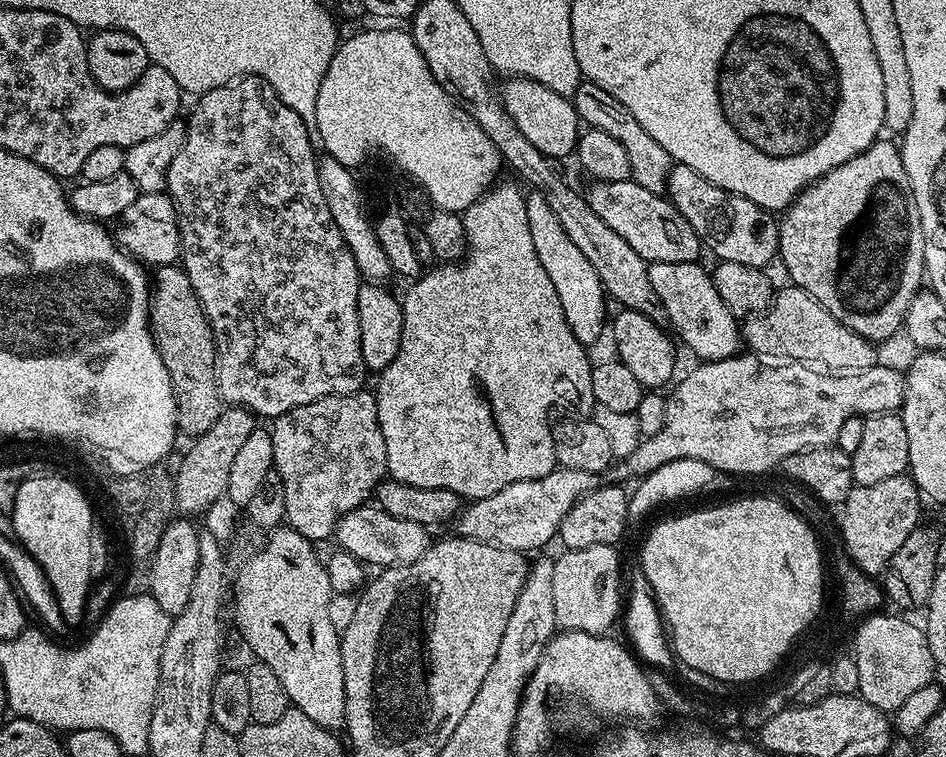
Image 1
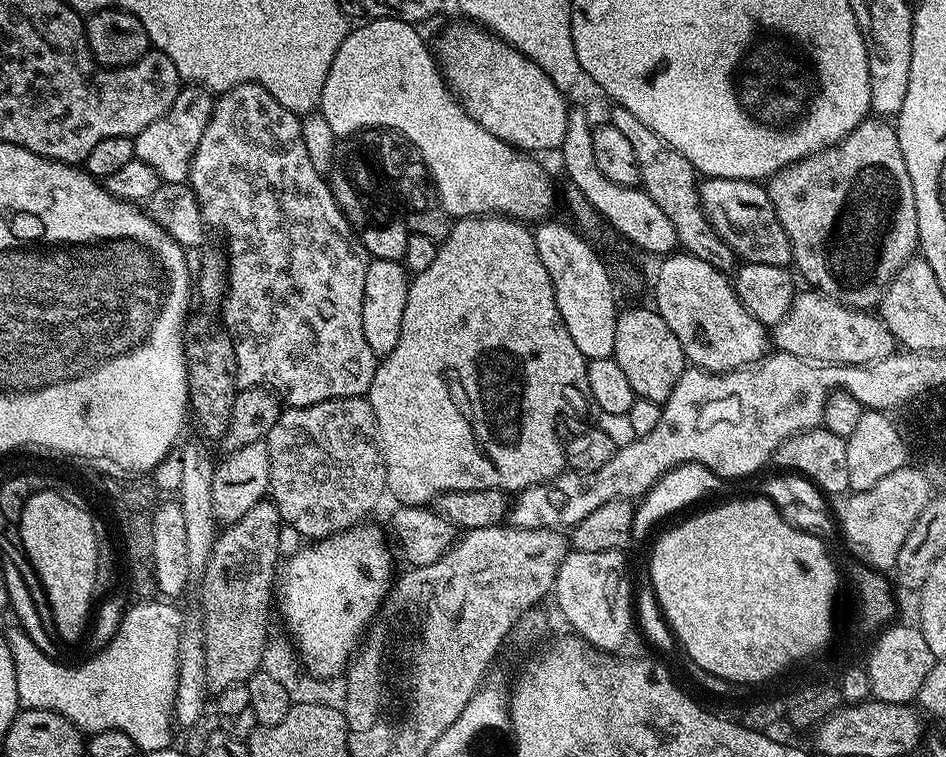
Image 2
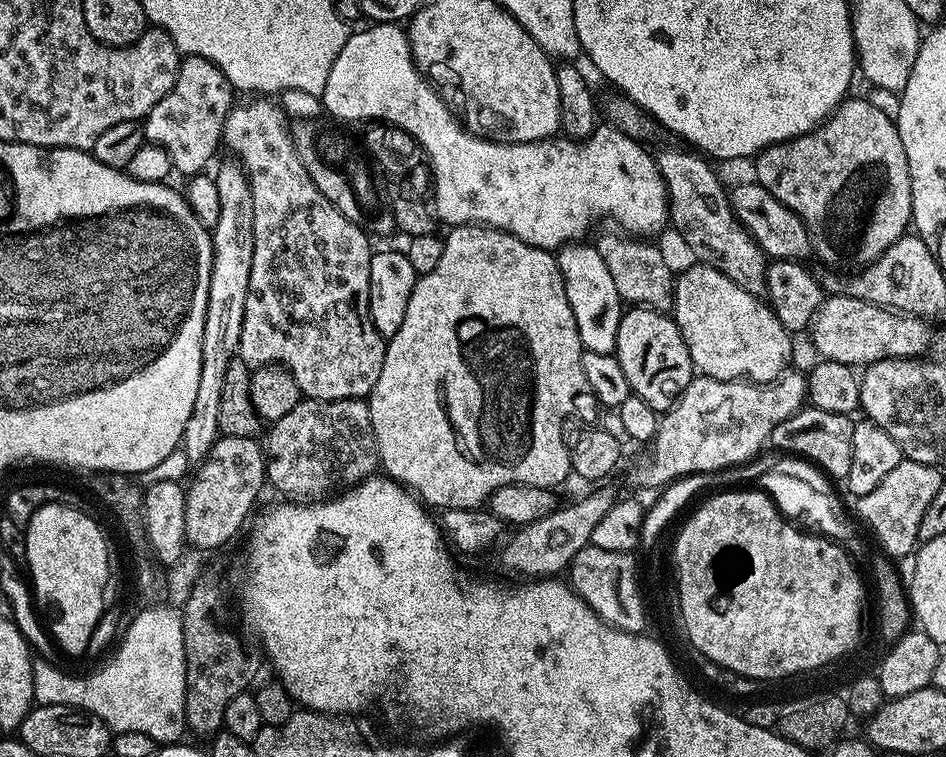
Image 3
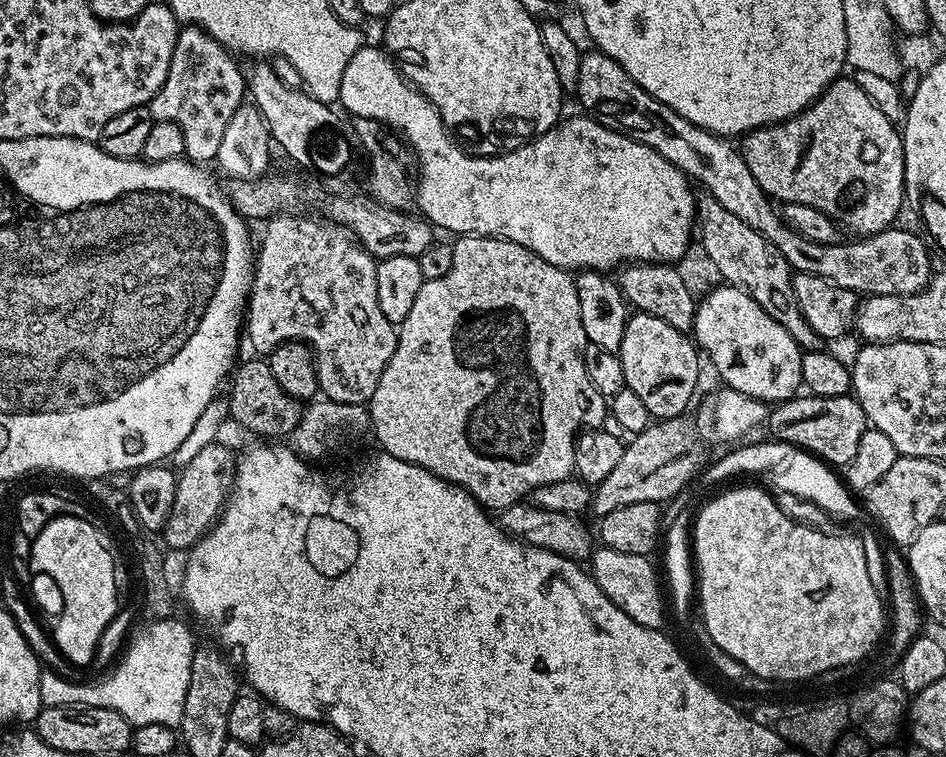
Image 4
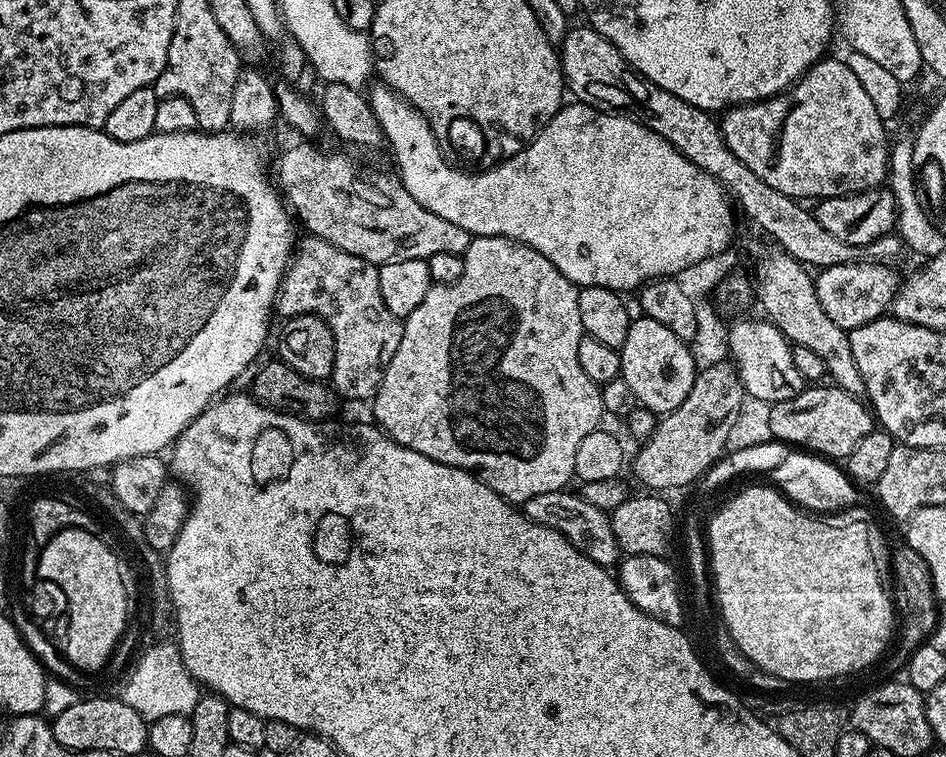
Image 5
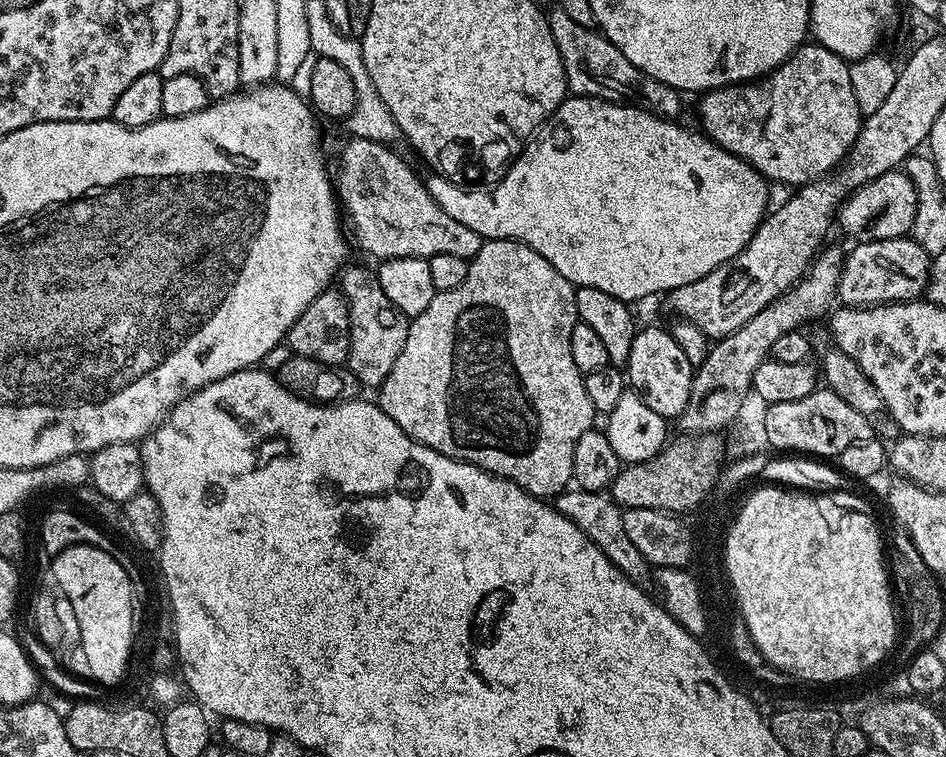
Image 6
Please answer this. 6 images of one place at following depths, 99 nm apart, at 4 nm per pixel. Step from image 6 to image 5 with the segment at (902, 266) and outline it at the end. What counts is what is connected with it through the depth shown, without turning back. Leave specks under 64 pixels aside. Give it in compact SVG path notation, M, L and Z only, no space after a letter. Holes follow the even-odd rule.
M860 258L855 262L819 269L815 273L818 302L822 304L822 310L826 310L827 316L834 321L834 326L851 330L878 319L891 309L892 301L895 300L902 283L902 276L892 267L888 262L869 262Z

